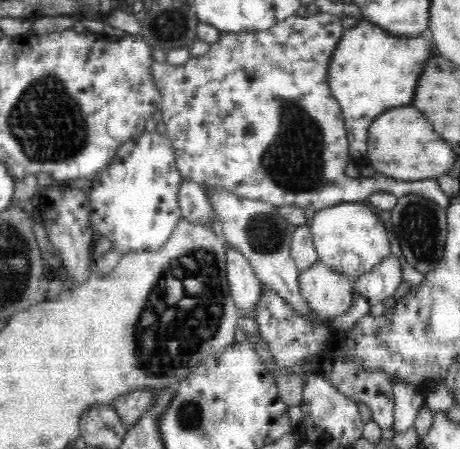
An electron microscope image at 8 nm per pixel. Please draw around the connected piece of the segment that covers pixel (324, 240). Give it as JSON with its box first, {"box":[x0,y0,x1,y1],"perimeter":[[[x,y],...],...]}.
{"box":[309,201,391,279],"perimeter":[[[361,201],[340,202],[316,211],[309,227],[319,262],[322,262],[336,273],[351,279],[357,279],[359,276],[371,272],[391,254],[388,232],[384,224],[378,219],[378,212],[375,208],[367,207]]]}

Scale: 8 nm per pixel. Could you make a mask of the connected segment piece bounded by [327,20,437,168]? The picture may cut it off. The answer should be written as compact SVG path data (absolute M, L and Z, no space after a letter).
M361 21L343 32L339 45L332 53L327 81L331 95L339 102L349 140L350 160L361 168L369 164L367 152L368 128L376 116L392 107L413 102L416 83L424 65L436 56L430 41L420 35L402 38L388 34L376 24Z

